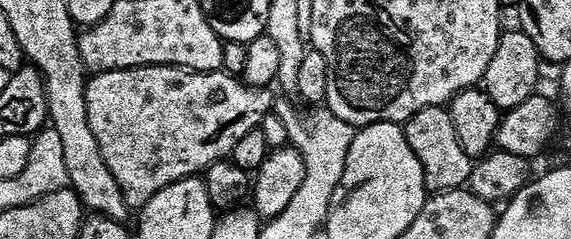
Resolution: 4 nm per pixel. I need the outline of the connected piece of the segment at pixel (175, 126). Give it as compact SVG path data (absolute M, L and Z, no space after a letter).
M147 65L144 69L118 69L108 73L96 73L87 82L87 110L89 111L89 127L93 127L93 135L97 135L97 143L101 147L101 155L105 155L105 163L109 163L109 171L113 171L113 179L117 179L117 187L125 195L125 203L132 211L141 211L165 187L169 187L178 181L184 181L187 177L202 174L210 165L218 161L226 161L230 158L233 147L249 135L249 131L260 128L266 116L273 113L276 108L275 97L270 88L255 89L238 76L226 71L218 73L196 73L190 69L177 69L173 65Z

